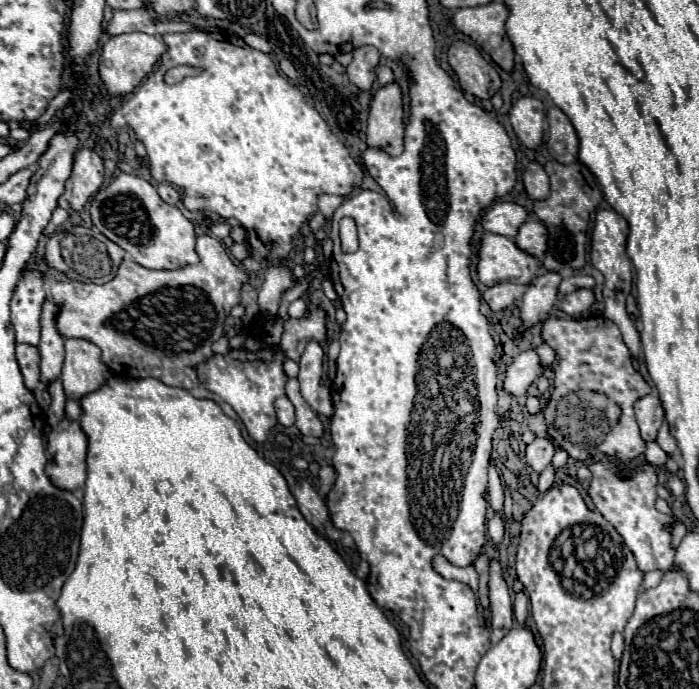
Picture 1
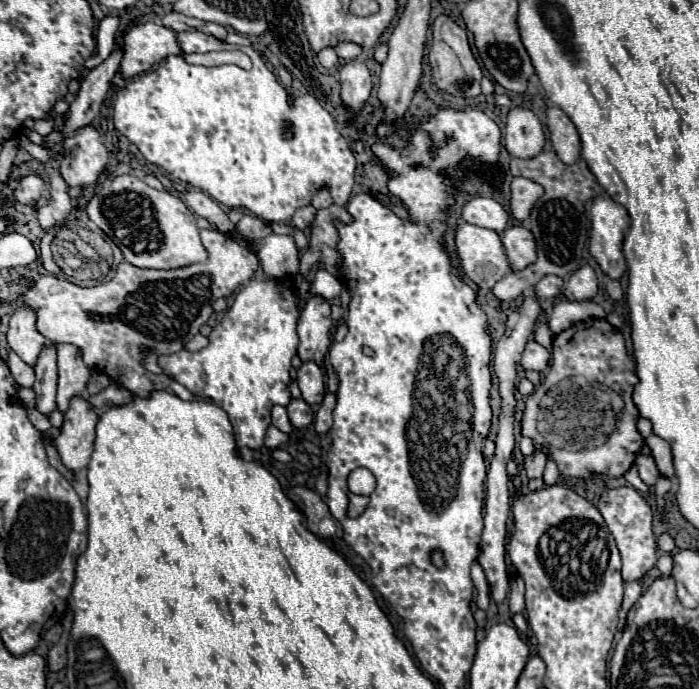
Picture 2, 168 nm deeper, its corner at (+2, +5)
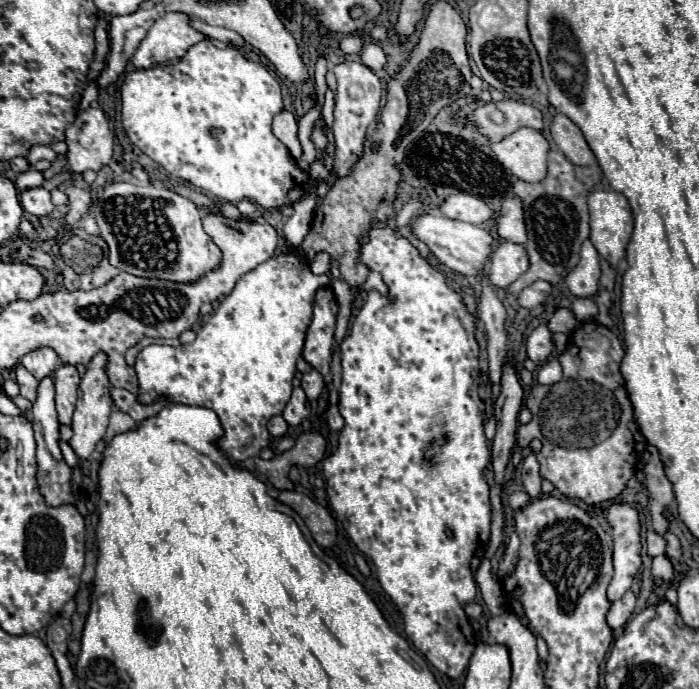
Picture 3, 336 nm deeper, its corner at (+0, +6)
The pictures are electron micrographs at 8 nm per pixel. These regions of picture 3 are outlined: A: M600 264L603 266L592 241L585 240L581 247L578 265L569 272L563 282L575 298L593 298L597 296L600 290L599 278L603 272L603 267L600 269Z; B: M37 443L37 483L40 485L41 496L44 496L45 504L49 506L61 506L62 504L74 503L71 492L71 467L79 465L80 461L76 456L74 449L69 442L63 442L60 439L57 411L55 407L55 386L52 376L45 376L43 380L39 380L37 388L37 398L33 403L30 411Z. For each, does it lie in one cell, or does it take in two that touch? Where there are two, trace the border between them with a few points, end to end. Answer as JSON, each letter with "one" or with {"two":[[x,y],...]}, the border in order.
{"A":"one","B":{"two":[[59,438],[58,445],[61,456],[71,466]]}}

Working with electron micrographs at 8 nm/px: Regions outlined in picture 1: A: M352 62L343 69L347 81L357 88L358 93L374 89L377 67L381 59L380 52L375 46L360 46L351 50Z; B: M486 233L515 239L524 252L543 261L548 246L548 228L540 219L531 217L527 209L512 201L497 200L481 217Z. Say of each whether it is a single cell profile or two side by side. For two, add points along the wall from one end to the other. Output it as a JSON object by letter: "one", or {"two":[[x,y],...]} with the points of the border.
{"A":"one","B":{"two":[[530,216],[517,229],[515,239]]}}

